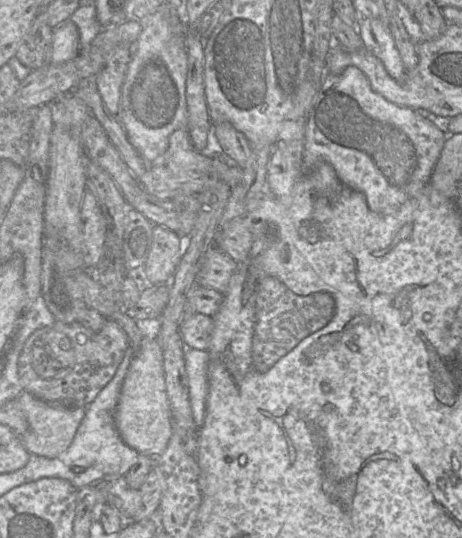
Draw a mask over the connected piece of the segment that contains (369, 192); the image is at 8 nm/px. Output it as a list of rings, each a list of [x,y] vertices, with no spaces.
[[[349,66],[342,73],[337,75],[328,72],[324,76],[321,86],[313,98],[305,121],[302,172],[305,171],[306,167],[312,167],[316,162],[323,160],[334,168],[337,176],[346,186],[358,190],[365,195],[367,204],[372,211],[378,213],[391,213],[420,192],[422,188],[429,182],[431,173],[443,147],[444,140],[444,132],[441,131],[433,121],[428,119],[420,111],[412,108],[406,108],[388,101],[373,90],[367,77],[360,69],[355,66]]]

